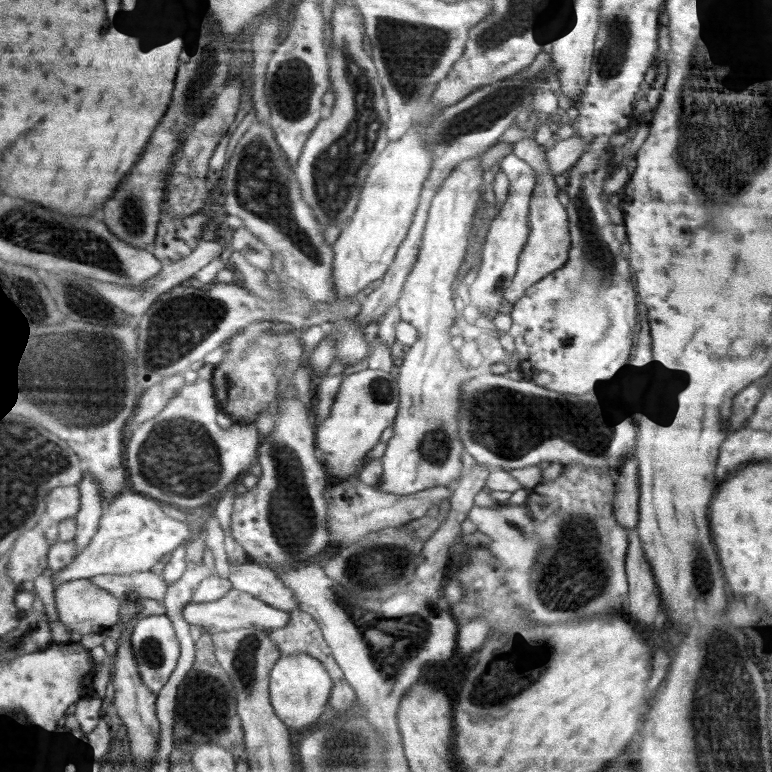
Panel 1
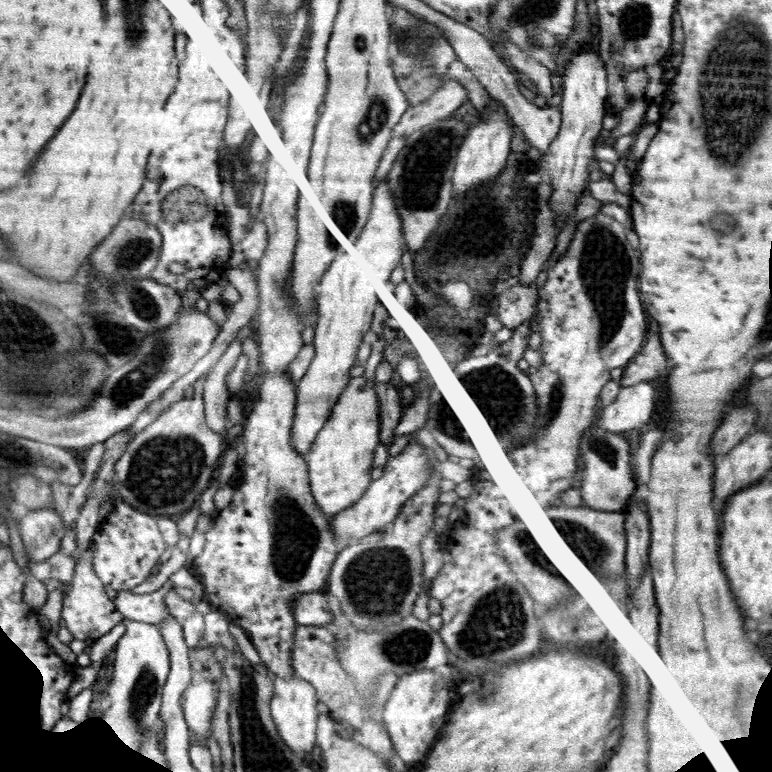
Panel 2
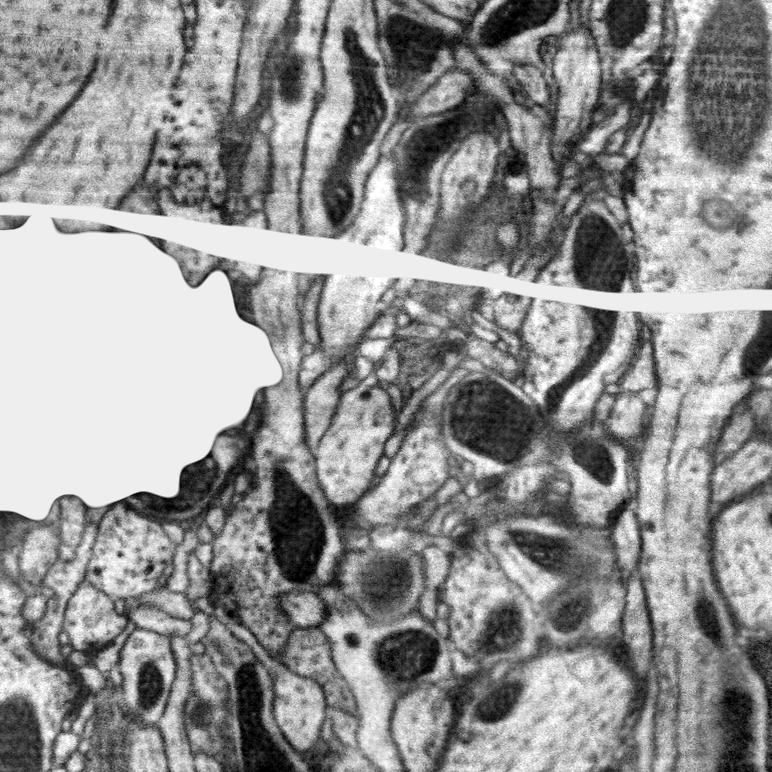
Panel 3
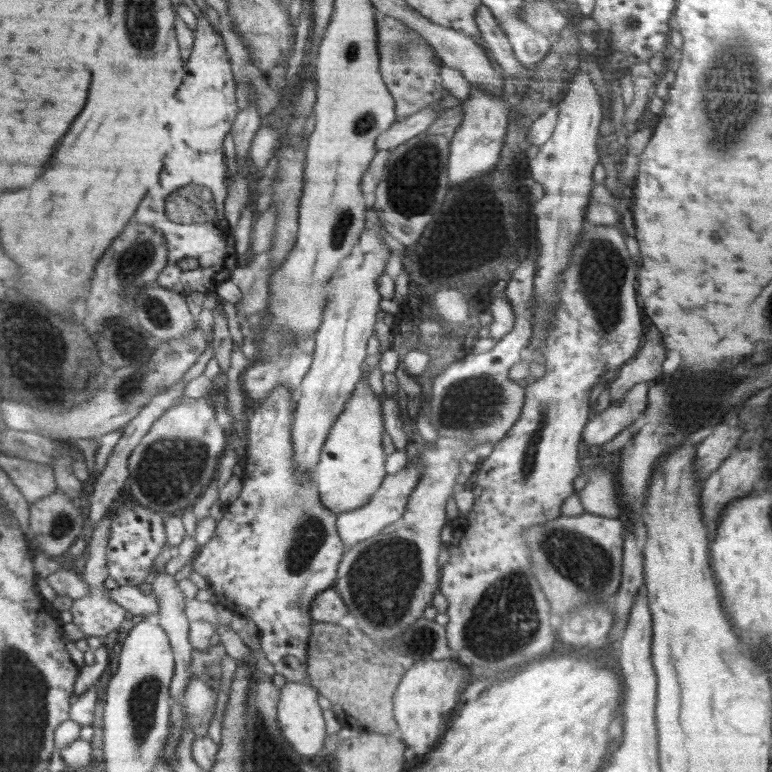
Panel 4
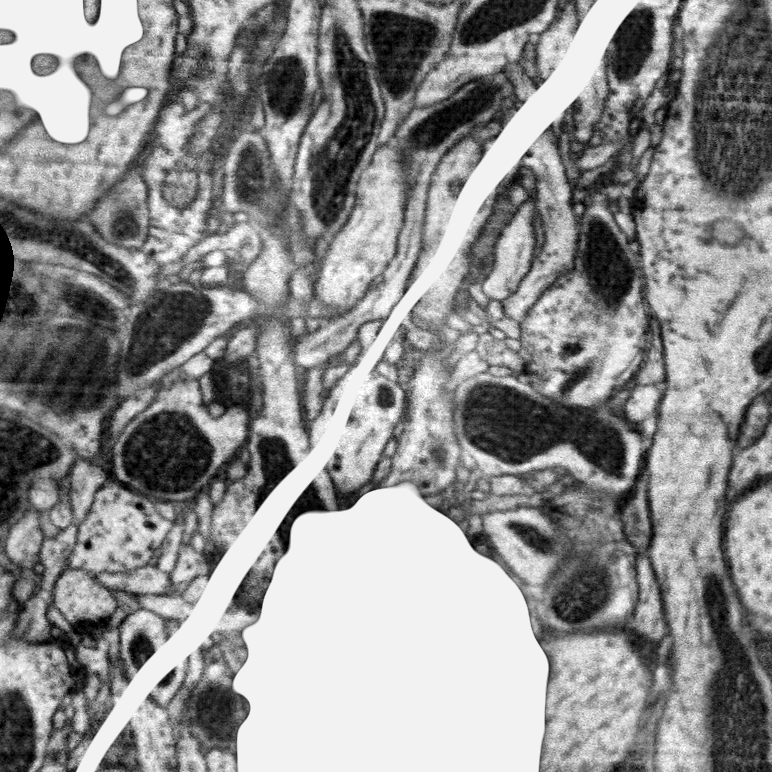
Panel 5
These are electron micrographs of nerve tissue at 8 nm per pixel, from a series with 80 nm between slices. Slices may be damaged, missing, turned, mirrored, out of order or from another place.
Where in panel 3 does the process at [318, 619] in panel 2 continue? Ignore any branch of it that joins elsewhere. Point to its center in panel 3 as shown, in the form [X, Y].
[307, 610]

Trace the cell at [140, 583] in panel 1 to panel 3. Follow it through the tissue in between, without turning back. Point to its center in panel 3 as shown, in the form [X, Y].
[176, 604]

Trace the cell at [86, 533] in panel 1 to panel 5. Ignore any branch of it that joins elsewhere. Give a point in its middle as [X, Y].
[86, 479]

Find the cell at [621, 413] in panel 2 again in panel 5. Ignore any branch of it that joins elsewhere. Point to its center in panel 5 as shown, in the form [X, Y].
[644, 403]

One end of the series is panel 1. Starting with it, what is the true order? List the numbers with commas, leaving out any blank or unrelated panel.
1, 5, 3, 2, 4

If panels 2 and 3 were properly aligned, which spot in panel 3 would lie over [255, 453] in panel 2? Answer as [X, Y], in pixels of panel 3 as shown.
[262, 459]

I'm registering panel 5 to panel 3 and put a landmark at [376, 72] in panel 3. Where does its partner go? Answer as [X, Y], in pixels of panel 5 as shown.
[367, 73]

